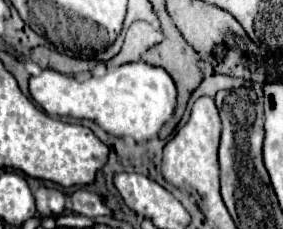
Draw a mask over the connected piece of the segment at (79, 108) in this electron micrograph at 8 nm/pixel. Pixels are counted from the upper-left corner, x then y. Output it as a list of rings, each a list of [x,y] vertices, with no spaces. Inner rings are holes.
[[[145,62],[123,64],[109,70],[105,76],[91,76],[87,82],[77,82],[73,76],[63,76],[55,70],[43,70],[29,80],[33,100],[51,116],[73,116],[93,120],[113,136],[131,136],[135,142],[147,142],[171,120],[177,108],[177,90],[173,78],[163,70]]]

